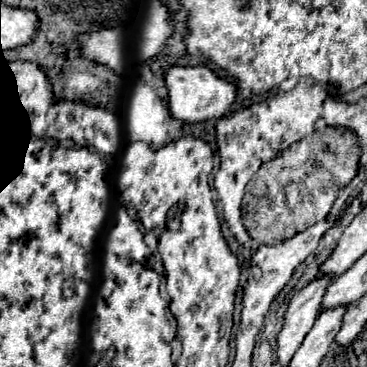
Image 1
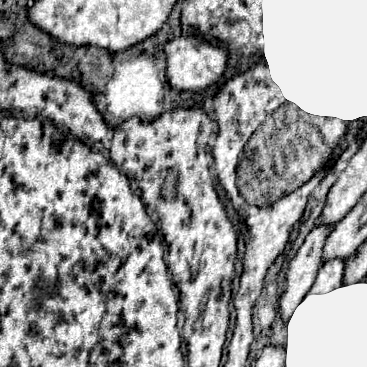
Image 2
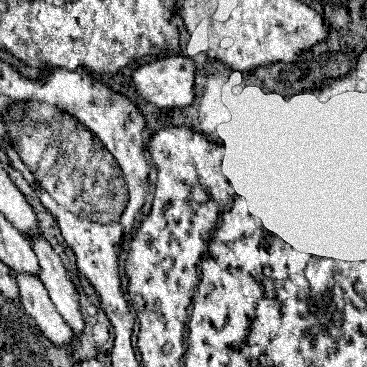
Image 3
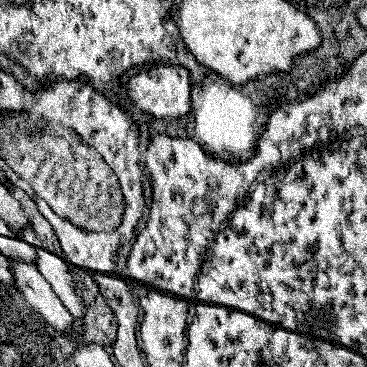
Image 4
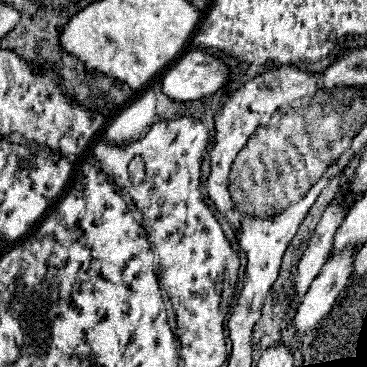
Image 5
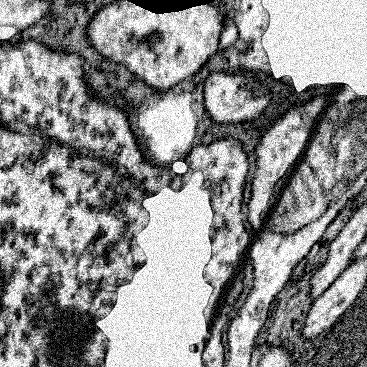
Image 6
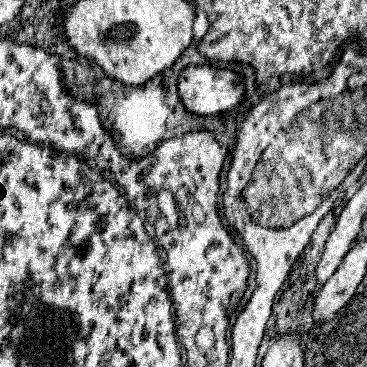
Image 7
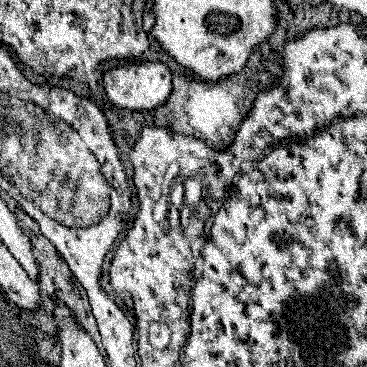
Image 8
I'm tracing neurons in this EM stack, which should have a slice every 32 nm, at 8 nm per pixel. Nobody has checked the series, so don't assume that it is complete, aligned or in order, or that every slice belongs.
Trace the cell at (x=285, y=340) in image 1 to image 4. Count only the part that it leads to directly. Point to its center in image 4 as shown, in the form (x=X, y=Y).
(x=50, y=266)

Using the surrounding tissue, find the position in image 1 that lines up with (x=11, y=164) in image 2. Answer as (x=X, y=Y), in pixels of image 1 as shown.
(x=55, y=194)

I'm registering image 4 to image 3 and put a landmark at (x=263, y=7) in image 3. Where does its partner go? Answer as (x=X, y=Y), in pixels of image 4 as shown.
(x=261, y=13)

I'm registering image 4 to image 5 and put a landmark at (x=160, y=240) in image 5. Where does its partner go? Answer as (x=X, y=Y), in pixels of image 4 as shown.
(x=190, y=264)

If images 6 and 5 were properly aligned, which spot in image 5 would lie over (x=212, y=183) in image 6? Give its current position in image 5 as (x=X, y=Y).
(x=172, y=161)

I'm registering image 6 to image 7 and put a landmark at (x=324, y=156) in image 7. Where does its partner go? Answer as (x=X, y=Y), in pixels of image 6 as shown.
(x=330, y=164)

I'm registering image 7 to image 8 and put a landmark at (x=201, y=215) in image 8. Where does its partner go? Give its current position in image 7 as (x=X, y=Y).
(x=156, y=223)

